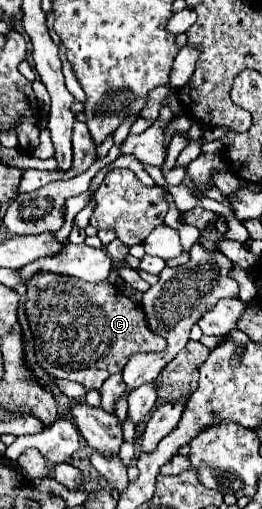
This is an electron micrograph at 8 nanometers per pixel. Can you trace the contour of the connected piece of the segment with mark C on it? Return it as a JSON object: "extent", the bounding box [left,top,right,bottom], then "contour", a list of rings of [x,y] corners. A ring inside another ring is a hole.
{"extent":[25,272,165,390],"contour":[[[39,272],[31,280],[27,280],[27,300],[25,312],[29,320],[29,328],[35,340],[35,356],[37,364],[51,374],[53,378],[65,378],[79,382],[85,390],[97,390],[111,374],[121,374],[125,362],[135,352],[161,351],[165,348],[165,340],[152,333],[145,324],[145,314],[139,304],[121,294],[121,290],[113,284],[105,282],[83,282],[79,278],[71,278],[65,274],[45,274]]]}

